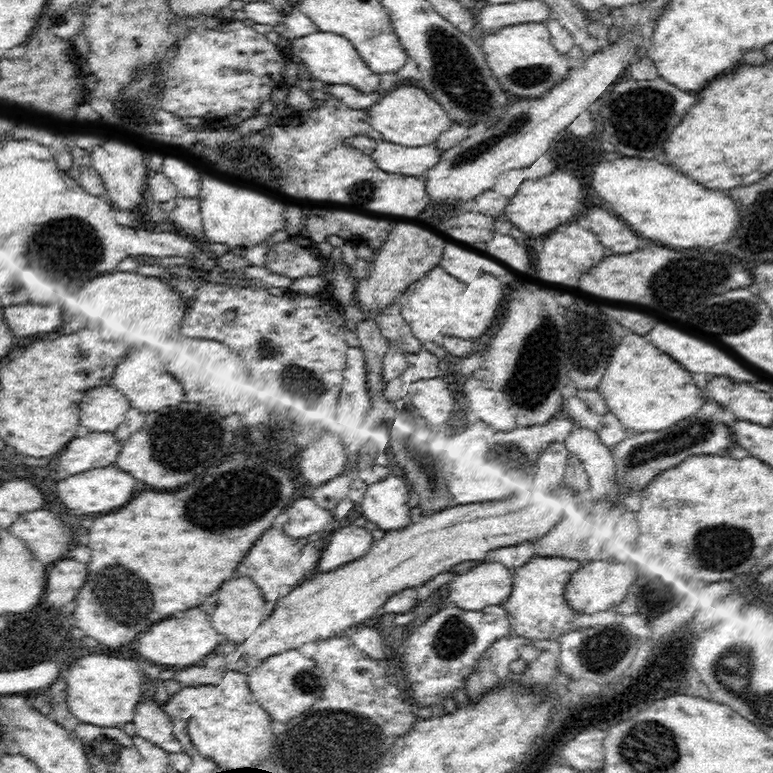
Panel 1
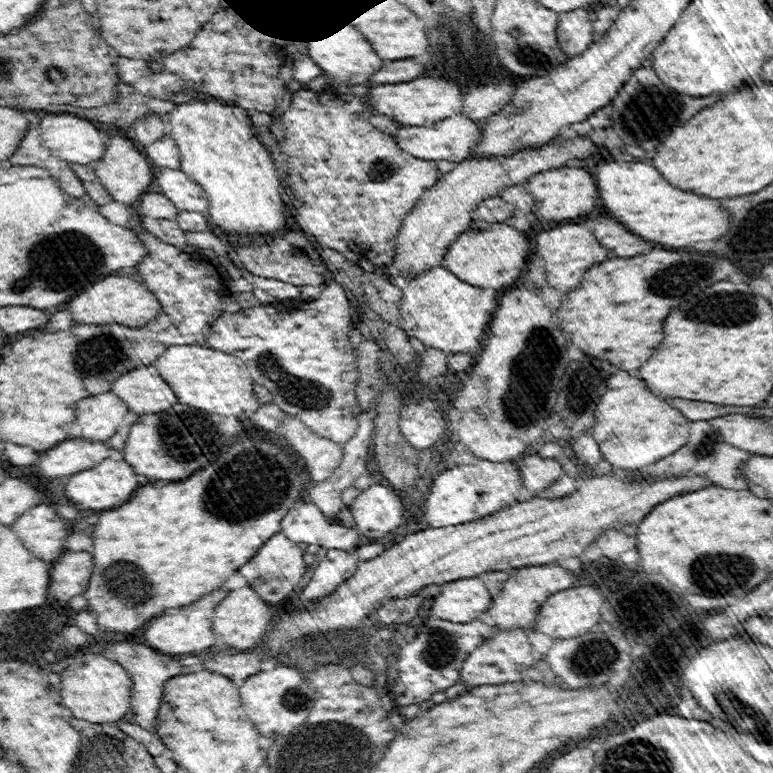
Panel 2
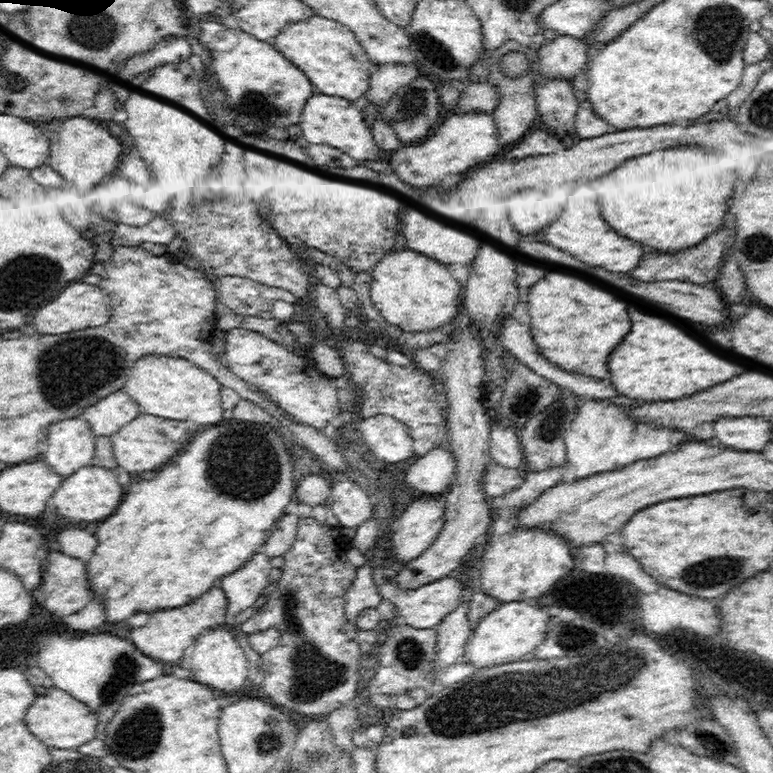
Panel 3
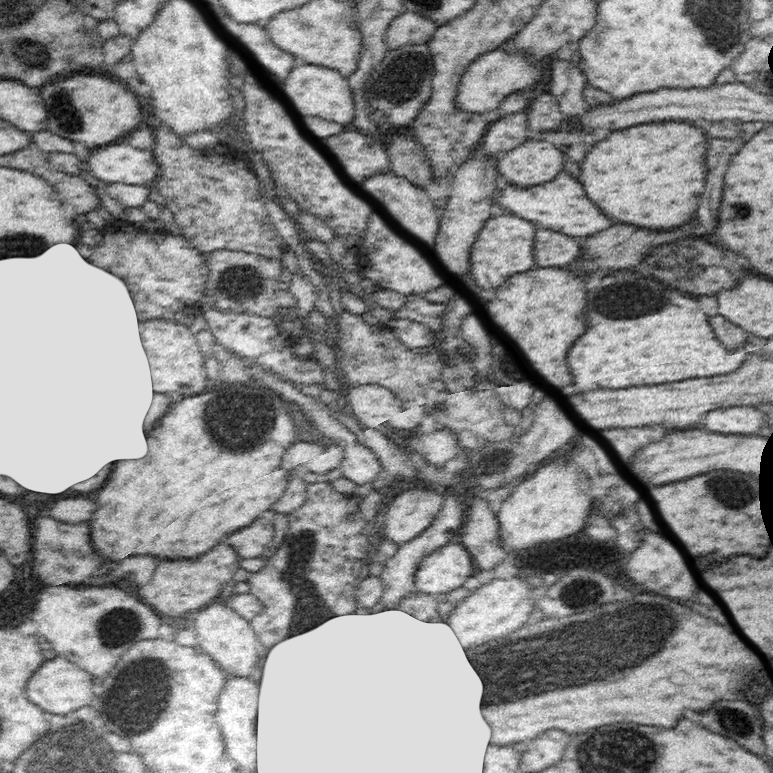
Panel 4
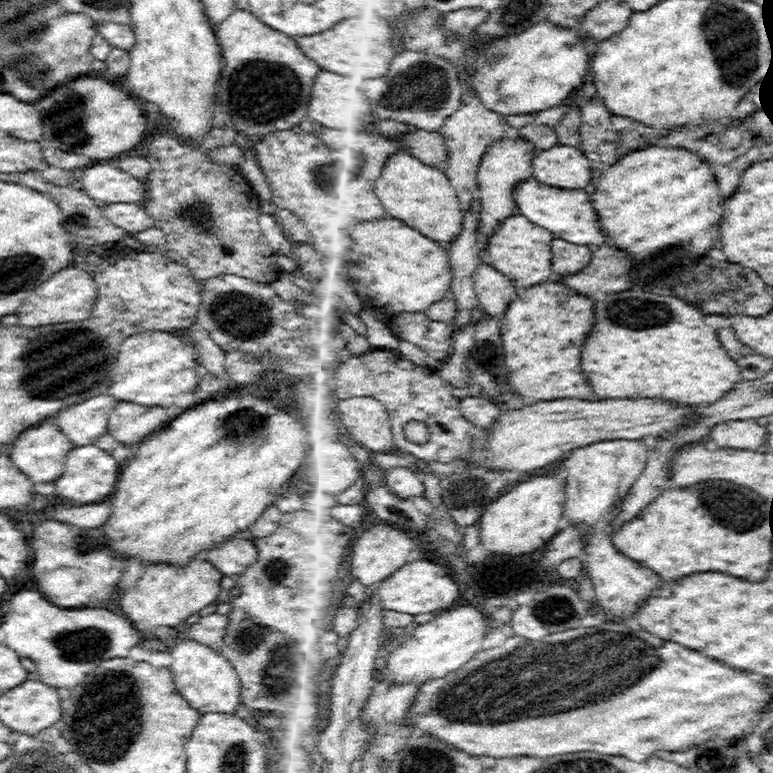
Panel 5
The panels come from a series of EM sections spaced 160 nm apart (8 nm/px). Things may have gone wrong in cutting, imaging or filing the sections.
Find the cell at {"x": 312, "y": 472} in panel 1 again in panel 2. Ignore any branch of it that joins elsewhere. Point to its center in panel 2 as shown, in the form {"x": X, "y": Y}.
{"x": 322, "y": 457}

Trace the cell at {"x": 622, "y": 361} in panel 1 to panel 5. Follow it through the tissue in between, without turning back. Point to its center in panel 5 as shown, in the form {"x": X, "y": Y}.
{"x": 599, "y": 476}

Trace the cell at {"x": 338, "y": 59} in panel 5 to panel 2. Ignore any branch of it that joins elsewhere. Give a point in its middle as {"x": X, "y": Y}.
{"x": 397, "y": 33}

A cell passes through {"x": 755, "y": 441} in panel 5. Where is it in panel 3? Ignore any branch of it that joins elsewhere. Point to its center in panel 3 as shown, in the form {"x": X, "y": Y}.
{"x": 745, "y": 433}

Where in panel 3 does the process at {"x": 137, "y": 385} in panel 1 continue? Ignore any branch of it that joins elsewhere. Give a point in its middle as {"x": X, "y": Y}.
{"x": 107, "y": 418}

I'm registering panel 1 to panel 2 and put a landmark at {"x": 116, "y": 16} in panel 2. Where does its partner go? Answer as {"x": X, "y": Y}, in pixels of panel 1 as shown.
{"x": 98, "y": 46}

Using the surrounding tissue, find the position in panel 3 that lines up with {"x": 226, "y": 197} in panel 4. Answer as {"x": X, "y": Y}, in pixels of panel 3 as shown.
{"x": 232, "y": 226}

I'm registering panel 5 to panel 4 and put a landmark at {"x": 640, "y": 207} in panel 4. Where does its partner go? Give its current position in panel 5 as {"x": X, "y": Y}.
{"x": 657, "y": 219}

